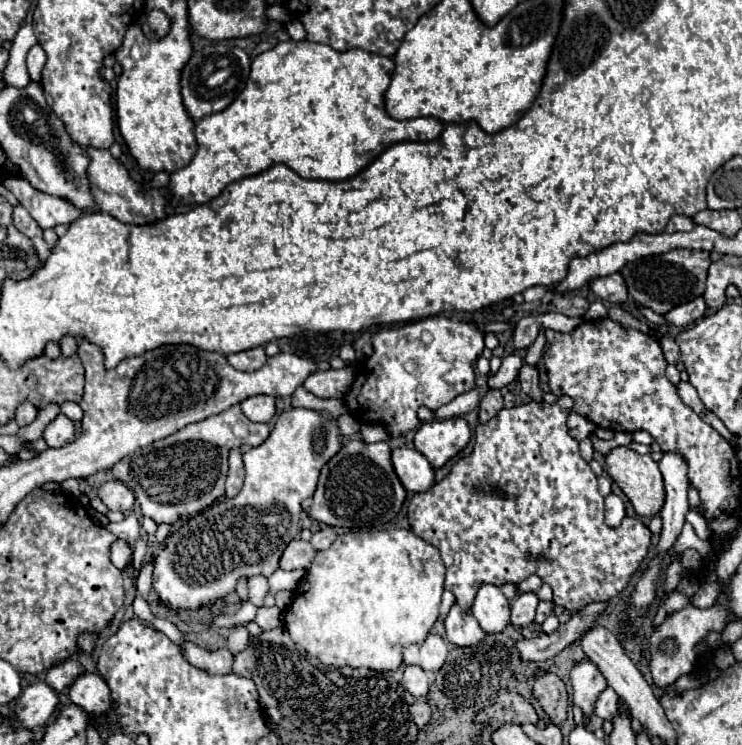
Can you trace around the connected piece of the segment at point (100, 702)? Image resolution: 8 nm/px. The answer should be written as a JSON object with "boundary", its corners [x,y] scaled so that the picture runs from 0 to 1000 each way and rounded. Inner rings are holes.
{"boundary":[[[128,903],[106,906],[93,925],[93,936],[101,946],[106,946],[112,954],[117,954],[120,960],[128,960],[128,962],[152,952],[150,928],[147,928],[144,917]]]}

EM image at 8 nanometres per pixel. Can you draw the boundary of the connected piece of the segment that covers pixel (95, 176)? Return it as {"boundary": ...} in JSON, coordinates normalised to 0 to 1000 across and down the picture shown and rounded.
{"boundary":[[[117,197],[115,203],[123,211],[123,221],[120,221],[123,256],[128,262],[131,278],[136,283],[152,289],[163,299],[177,299],[177,302],[206,302],[206,299],[222,294],[222,264],[217,262],[217,256],[212,256],[212,254],[190,256],[187,248],[182,243],[177,243],[171,227],[160,216],[155,216],[147,208],[147,203],[123,200],[123,197]]]}

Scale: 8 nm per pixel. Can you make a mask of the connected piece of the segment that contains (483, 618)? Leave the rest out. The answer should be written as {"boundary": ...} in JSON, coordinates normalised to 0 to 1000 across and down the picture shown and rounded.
{"boundary":[[[651,785],[635,820],[654,850],[675,850],[686,836],[686,807],[670,785]]]}

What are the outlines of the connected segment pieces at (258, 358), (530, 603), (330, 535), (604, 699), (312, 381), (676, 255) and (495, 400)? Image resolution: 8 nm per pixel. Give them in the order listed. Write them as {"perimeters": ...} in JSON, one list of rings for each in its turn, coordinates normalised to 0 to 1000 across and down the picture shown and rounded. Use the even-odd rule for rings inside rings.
{"perimeters":[[[[341,466],[333,471],[306,477],[306,485],[322,498],[346,498],[360,485],[360,477],[354,466]]],[[[702,796],[689,809],[689,839],[694,839],[694,842],[716,839],[721,831],[724,809],[726,809],[726,804],[721,796]]],[[[433,705],[433,710],[427,715],[422,715],[422,723],[419,723],[419,732],[433,740],[433,737],[443,737],[446,729],[454,723],[454,713],[451,707],[443,707],[443,705]]],[[[818,922],[807,933],[807,938],[802,944],[802,960],[810,962],[810,965],[821,965],[823,968],[832,960],[832,938],[834,938],[832,930],[823,922]]],[[[441,495],[441,498],[427,498],[411,509],[411,522],[419,525],[422,530],[433,536],[446,536],[446,533],[462,533],[468,522],[473,519],[478,509],[478,495]]],[[[907,334],[894,342],[867,345],[853,353],[845,353],[837,361],[837,369],[845,380],[848,396],[864,412],[875,412],[883,420],[899,420],[912,409],[929,407],[937,399],[945,399],[950,391],[953,361],[958,356],[956,337],[934,337],[934,334]]],[[[659,522],[646,541],[646,565],[656,568],[678,549],[678,530],[673,522]]]]}

